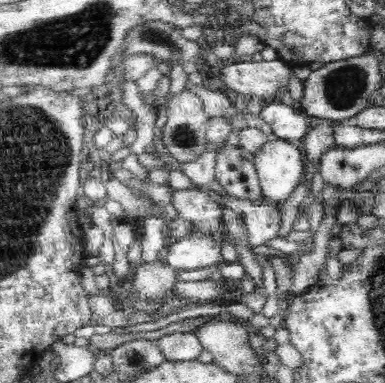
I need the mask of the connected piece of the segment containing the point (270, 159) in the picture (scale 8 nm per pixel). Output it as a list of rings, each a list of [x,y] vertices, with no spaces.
[[[278,138],[254,153],[254,167],[263,200],[278,205],[292,195],[303,179],[304,158],[297,144]]]

